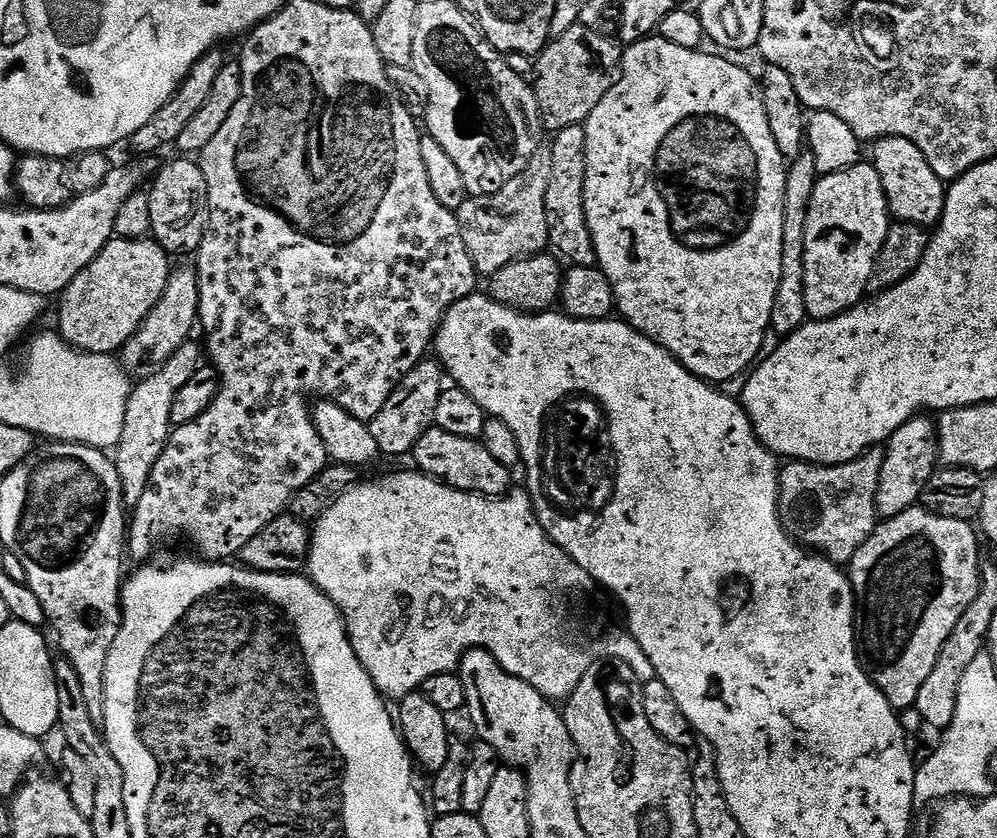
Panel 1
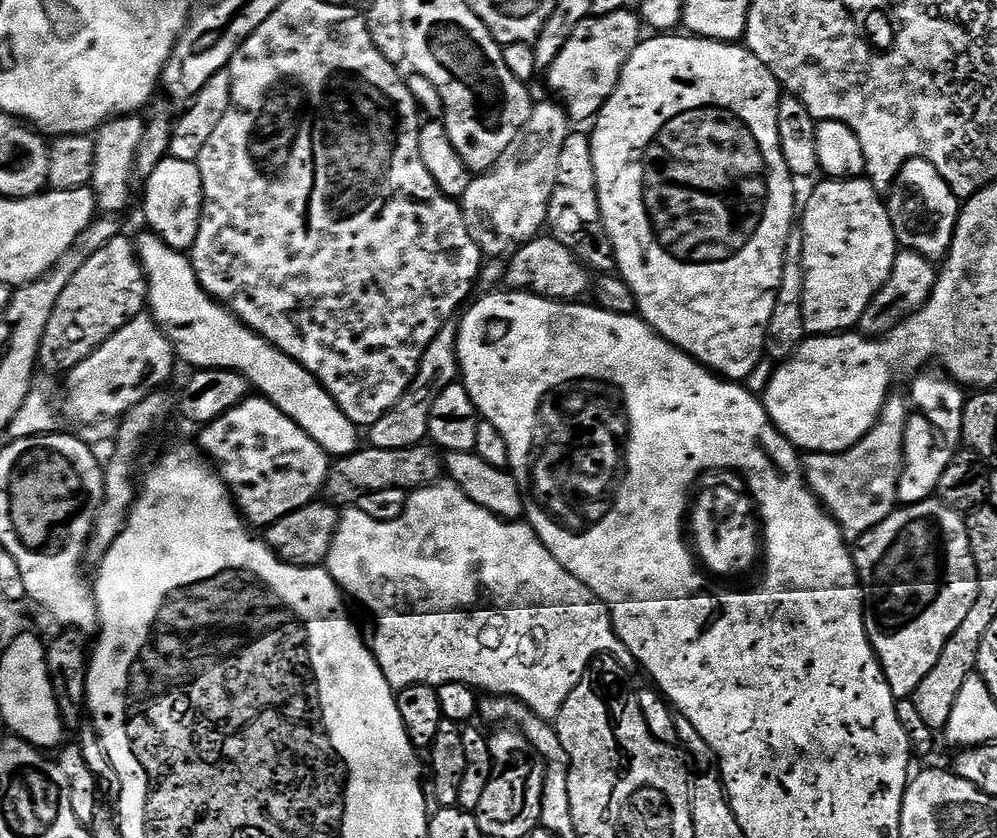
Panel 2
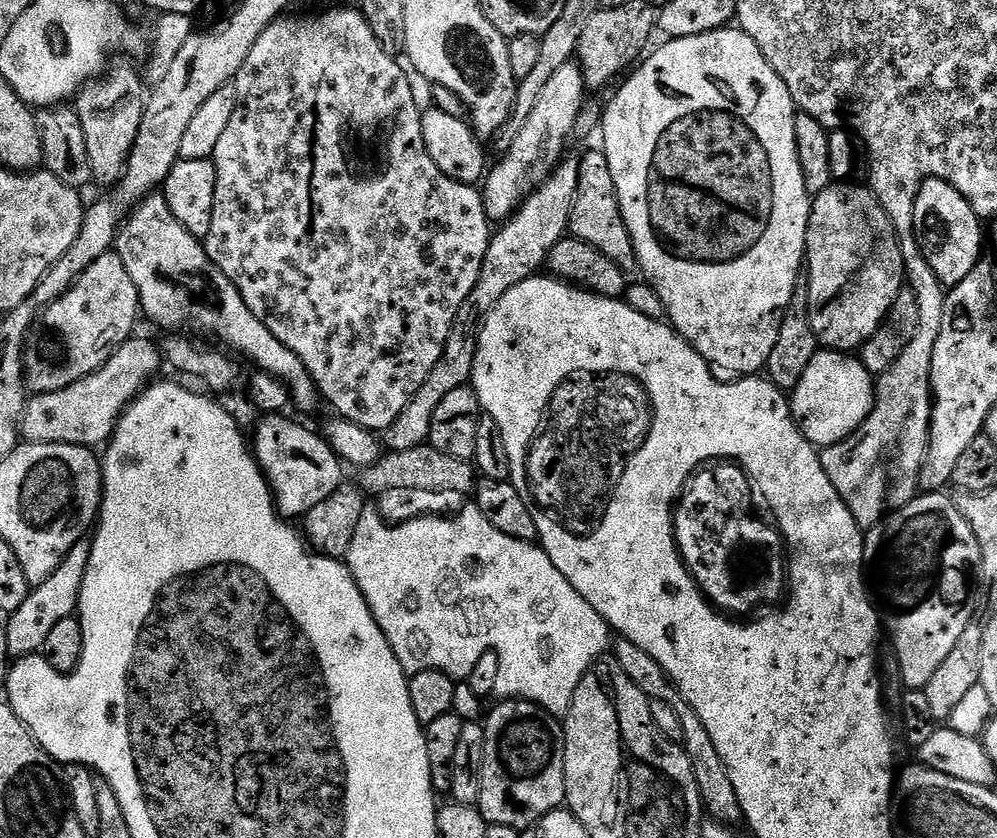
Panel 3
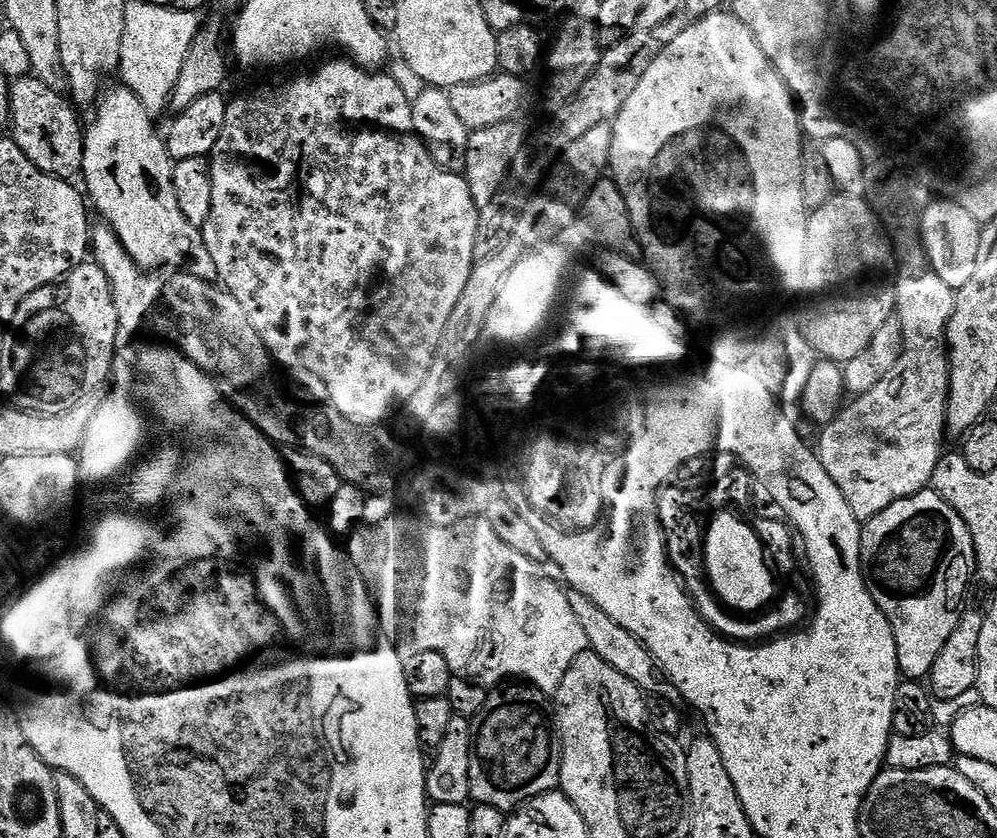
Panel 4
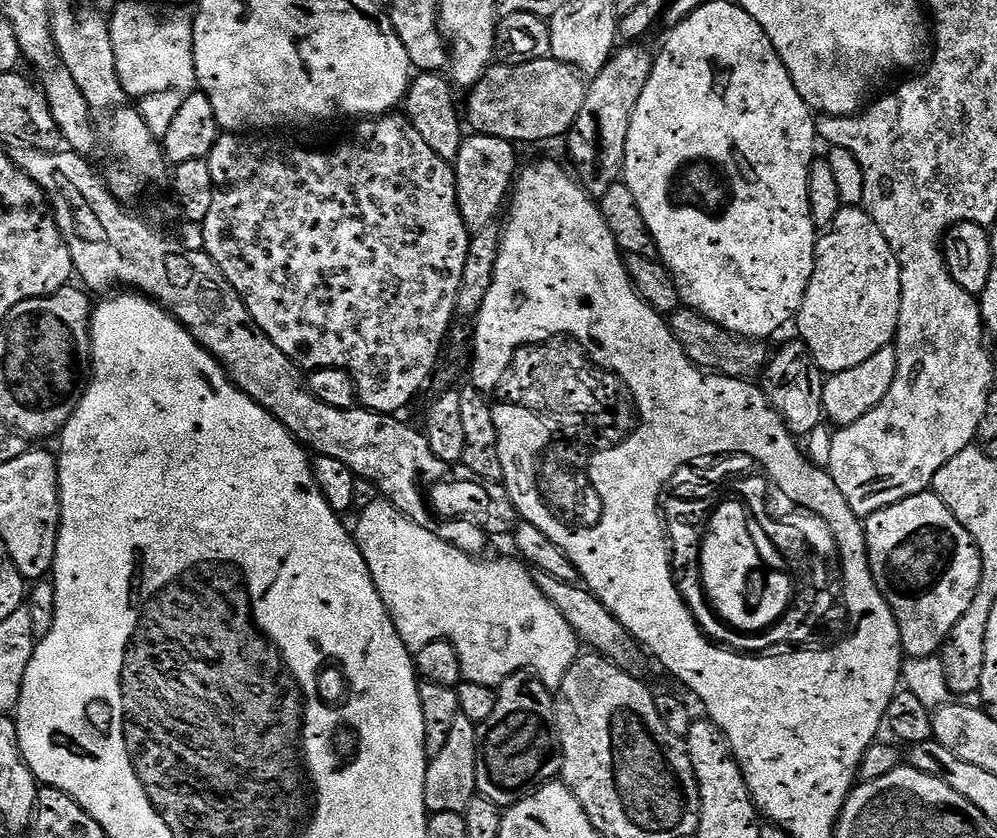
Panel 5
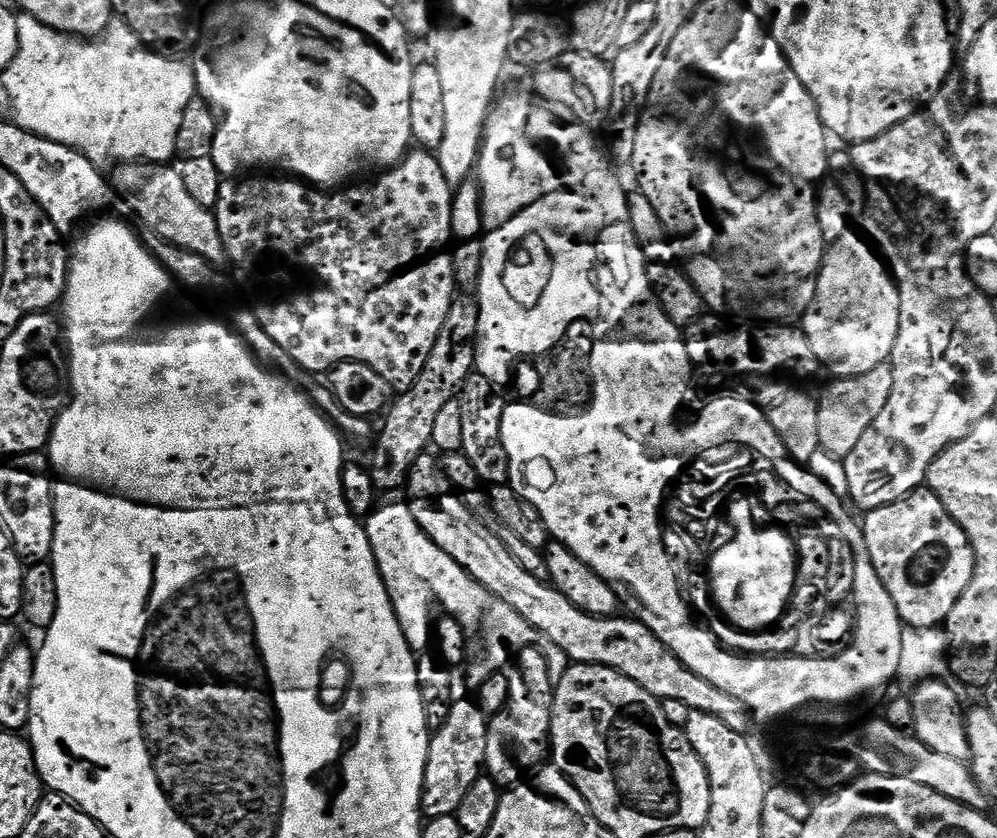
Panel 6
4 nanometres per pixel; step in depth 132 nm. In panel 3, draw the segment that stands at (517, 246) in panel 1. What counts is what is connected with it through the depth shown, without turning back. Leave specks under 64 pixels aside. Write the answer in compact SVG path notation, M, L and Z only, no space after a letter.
M563 64L558 70L554 70L554 74L550 74L550 82L542 86L530 114L519 121L520 129L517 130L512 145L505 150L504 157L493 168L491 165L482 181L484 210L489 221L507 220L528 199L530 193L546 182L548 175L565 155L564 142L575 129L576 118L586 100L584 95L586 89L579 64Z

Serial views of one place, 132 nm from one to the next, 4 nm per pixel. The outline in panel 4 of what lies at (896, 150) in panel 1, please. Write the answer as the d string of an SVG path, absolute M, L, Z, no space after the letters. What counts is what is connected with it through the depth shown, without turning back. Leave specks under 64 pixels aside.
M937 199L925 208L920 216L920 240L934 274L938 274L946 286L959 290L966 286L966 282L970 282L970 278L974 278L974 270L978 267L981 231L981 221L976 220L970 210L962 210L962 206L950 199Z

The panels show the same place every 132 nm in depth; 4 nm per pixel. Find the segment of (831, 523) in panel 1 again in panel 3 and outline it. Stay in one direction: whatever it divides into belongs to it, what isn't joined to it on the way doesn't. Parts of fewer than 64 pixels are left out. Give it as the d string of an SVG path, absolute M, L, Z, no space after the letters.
M904 230L901 236L899 233L898 256L902 261L902 272L906 277L907 287L916 300L918 309L916 329L908 337L908 345L902 350L902 354L898 354L896 361L885 372L879 373L874 384L872 409L867 418L860 423L858 430L847 436L842 442L823 449L819 453L820 466L826 478L830 480L834 490L842 498L849 514L864 530L879 524L889 511L888 487L891 486L892 480L915 481L917 479L920 466L924 461L924 451L928 448L928 419L932 416L928 371L932 365L934 338L938 332L938 325L942 322L942 306L944 305L946 289L944 285L938 282L936 276L929 273L928 264L921 256L920 248L916 245L916 240L912 237L911 231Z

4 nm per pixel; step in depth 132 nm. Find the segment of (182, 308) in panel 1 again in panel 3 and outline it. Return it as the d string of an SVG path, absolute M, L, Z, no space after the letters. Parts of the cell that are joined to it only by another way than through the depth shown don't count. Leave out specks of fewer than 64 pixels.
M129 338L125 344L119 345L112 356L96 372L86 378L53 392L37 392L24 405L24 418L20 422L20 432L29 444L73 444L83 448L95 449L96 444L103 445L112 435L125 408L153 383L156 371L162 365L162 352L148 340Z

